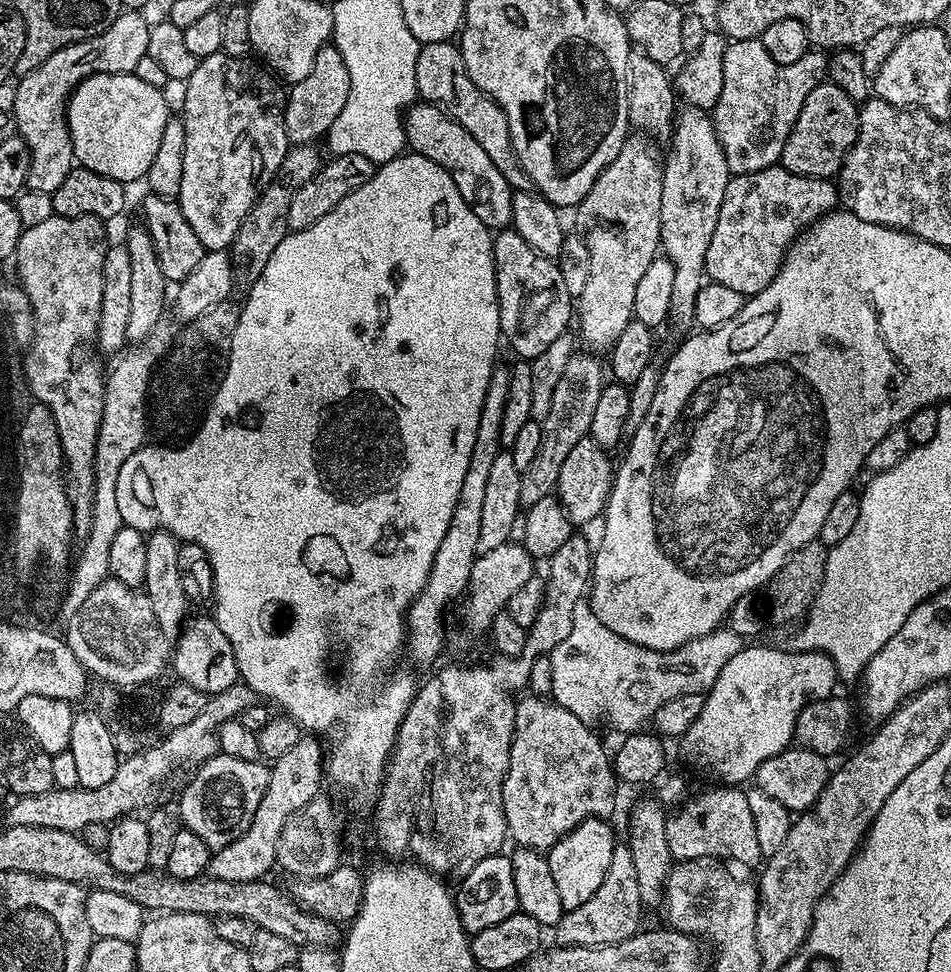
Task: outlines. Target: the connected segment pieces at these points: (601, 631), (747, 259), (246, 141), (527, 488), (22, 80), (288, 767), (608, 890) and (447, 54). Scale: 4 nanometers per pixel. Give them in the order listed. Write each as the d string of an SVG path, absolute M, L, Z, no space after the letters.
M581 602L574 610L574 627L570 634L557 648L552 649L552 665L554 666L554 682L552 683L551 699L562 705L570 714L574 714L583 724L596 726L599 720L613 724L621 734L641 731L655 717L656 711L666 702L678 698L678 694L707 693L712 684L722 674L722 666L734 658L745 648L745 637L733 632L727 626L721 626L715 632L706 634L702 638L694 638L682 646L669 652L659 652L638 646L602 626L594 614L594 610L587 603Z
M779 166L732 176L726 186L726 198L722 198L722 210L718 213L710 246L707 247L705 277L711 283L738 290L738 294L745 298L758 295L762 290L766 290L766 286L770 286L770 282L778 274L792 241L814 221L819 220L821 216L827 216L837 204L838 188L832 180L794 174Z
M215 52L197 63L194 74L190 74L183 85L186 154L182 154L182 186L178 203L182 214L186 214L186 222L190 222L194 234L198 234L198 242L210 252L231 249L238 226L242 226L242 218L250 214L258 190L273 183L290 147L284 125L285 89L267 67L250 61L242 56Z
M574 354L570 362L566 362L566 370L562 370L562 378L558 378L558 386L554 386L550 414L546 414L542 422L542 446L538 446L534 462L530 462L527 470L520 474L520 502L525 509L534 506L534 502L539 502L541 498L555 493L558 474L570 455L570 450L574 450L577 442L590 433L594 405L597 404L598 394L604 389L605 383L606 376L600 373L600 364L594 357Z
M140 10L121 11L118 18L102 34L74 42L58 54L50 54L42 66L19 77L16 97L10 103L18 135L24 139L30 154L27 190L52 193L62 186L66 174L74 167L70 130L68 129L68 100L72 91L88 76L99 72L135 73L138 61L148 55L150 20Z
M308 734L299 740L282 758L271 761L268 768L266 794L262 794L262 802L258 802L258 810L254 810L254 818L246 830L234 842L215 849L212 860L208 864L207 875L214 880L226 882L250 882L265 879L271 868L277 867L278 838L282 838L282 826L299 808L321 795L320 783L326 780L326 748L320 745L315 735Z
M617 843L614 858L610 858L610 870L602 878L602 886L587 901L574 910L565 912L564 917L554 925L555 943L569 948L570 946L602 946L617 944L641 931L640 912L642 905L638 894L638 874L634 874L634 858L627 843Z
M443 40L420 45L418 66L414 66L416 75L416 95L423 103L433 104L440 108L450 119L458 122L470 134L474 134L474 142L490 154L494 166L502 170L502 178L511 184L513 189L524 190L529 187L528 175L516 157L516 151L510 138L508 116L500 109L498 102L491 100L485 92L478 90L466 70L466 62L462 62L462 54L455 43Z

